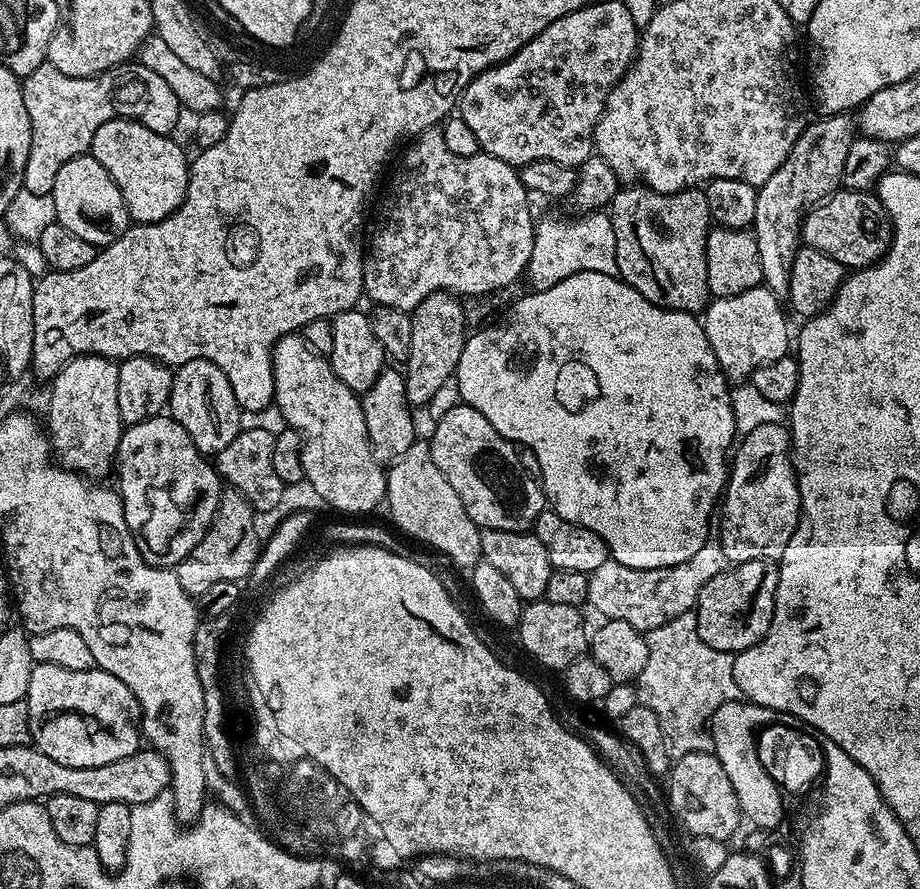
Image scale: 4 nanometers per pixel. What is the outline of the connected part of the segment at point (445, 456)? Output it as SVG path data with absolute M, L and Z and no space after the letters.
M463 402L454 406L454 410L446 410L437 419L437 429L430 441L434 463L438 470L446 474L446 482L454 486L454 491L458 493L458 498L462 498L462 506L466 506L466 514L475 522L476 527L483 530L506 530L507 532L526 532L535 525L538 514L546 510L543 487L535 475L532 476L524 469L524 464L520 461L517 445L511 440L507 440L478 410L474 410L469 404Z

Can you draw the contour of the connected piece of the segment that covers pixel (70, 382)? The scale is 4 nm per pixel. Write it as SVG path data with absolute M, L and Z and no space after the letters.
M76 356L70 362L66 362L62 366L62 370L58 375L53 376L50 381L52 393L48 396L48 424L46 420L46 431L49 440L52 441L52 450L55 459L64 467L69 468L71 472L79 472L85 478L104 478L104 476L113 471L116 462L116 451L118 450L118 442L120 441L120 434L122 425L120 423L120 415L118 414L118 370L120 369L117 361L106 358L105 356Z

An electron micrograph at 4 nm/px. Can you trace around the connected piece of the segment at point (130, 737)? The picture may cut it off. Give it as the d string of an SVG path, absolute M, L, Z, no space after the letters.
M33 664L26 699L32 744L62 766L106 766L141 747L140 703L126 682L98 667L65 670L63 666Z

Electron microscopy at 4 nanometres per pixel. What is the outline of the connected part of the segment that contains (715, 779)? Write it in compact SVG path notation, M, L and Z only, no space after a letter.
M711 751L691 752L685 756L675 757L666 777L666 797L668 807L679 827L688 831L689 837L718 838L731 841L731 836L740 828L742 813L734 786L722 770L722 762Z

